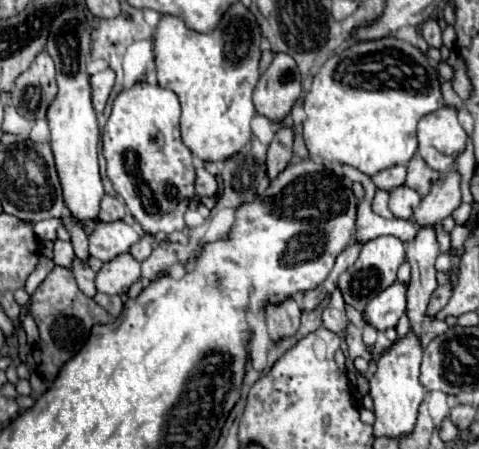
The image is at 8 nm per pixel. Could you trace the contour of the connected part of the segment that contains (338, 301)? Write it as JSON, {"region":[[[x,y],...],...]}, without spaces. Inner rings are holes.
{"region":[[[335,290],[335,292],[331,294],[331,300],[329,300],[327,308],[323,310],[321,320],[323,320],[323,326],[325,326],[327,330],[335,332],[335,334],[341,338],[341,350],[347,352],[347,342],[345,342],[345,338],[347,338],[349,318],[347,318],[347,314],[345,314],[345,302],[343,302],[339,290]]]}

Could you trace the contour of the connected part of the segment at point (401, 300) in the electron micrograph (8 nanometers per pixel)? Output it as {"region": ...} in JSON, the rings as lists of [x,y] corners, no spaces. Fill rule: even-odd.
{"region":[[[393,282],[381,294],[377,294],[369,308],[365,308],[363,318],[377,330],[387,330],[397,324],[397,320],[405,314],[407,306],[407,286],[403,282]]]}

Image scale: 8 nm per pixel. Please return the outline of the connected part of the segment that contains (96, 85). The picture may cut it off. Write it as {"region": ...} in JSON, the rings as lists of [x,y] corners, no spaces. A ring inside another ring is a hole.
{"region":[[[103,70],[99,74],[90,77],[91,90],[93,90],[93,108],[95,112],[101,112],[107,104],[107,98],[111,94],[111,88],[113,88],[113,82],[115,82],[115,74],[113,70]]]}

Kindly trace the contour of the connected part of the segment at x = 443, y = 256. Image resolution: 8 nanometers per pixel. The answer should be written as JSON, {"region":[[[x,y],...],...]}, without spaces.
{"region":[[[455,250],[441,252],[441,254],[437,256],[435,268],[437,268],[439,272],[449,272],[449,270],[453,270],[453,268],[459,268],[459,260],[461,260],[461,256],[459,256]]]}

